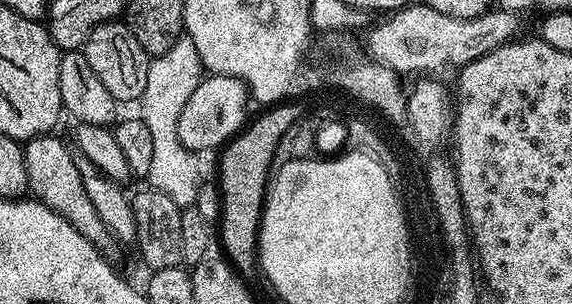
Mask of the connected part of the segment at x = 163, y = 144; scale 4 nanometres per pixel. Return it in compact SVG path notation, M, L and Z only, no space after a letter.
M182 35L168 51L163 51L163 55L150 60L147 87L139 102L139 116L151 130L153 157L147 178L148 188L163 191L163 195L182 207L196 206L197 193L203 184L201 169L197 166L198 154L179 143L178 133L179 115L202 79L199 51L195 51L195 43L191 43L187 35Z

